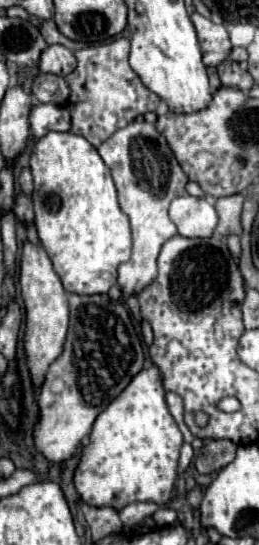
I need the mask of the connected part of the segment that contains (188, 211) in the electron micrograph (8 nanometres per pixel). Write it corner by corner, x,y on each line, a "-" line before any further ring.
183,195
173,199
169,217
183,237
211,237
217,225
215,207
205,197

